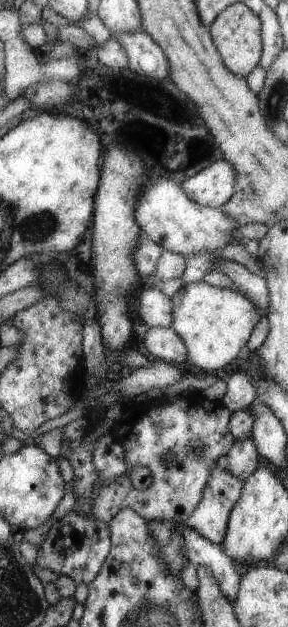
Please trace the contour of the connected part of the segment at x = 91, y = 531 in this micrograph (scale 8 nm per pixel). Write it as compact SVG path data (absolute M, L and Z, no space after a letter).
M92 499L76 501L78 507L91 514L93 521L88 521L86 517L78 515L75 509L66 513L60 521L51 525L35 558L40 567L49 568L59 576L68 576L77 584L83 583L87 586L93 583L100 574L104 561L113 547L109 523L99 521L93 515L93 503Z

